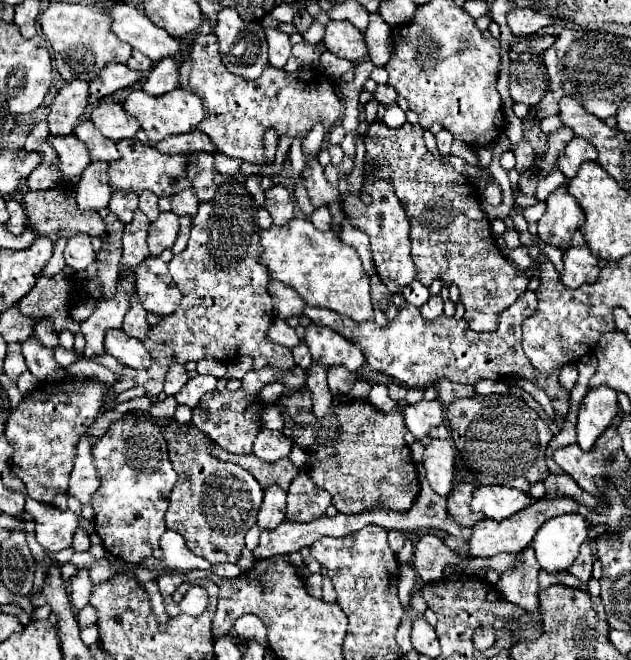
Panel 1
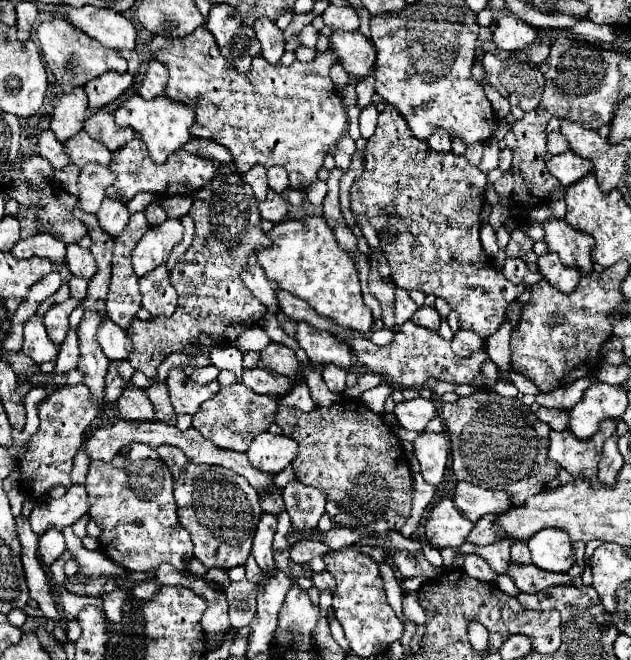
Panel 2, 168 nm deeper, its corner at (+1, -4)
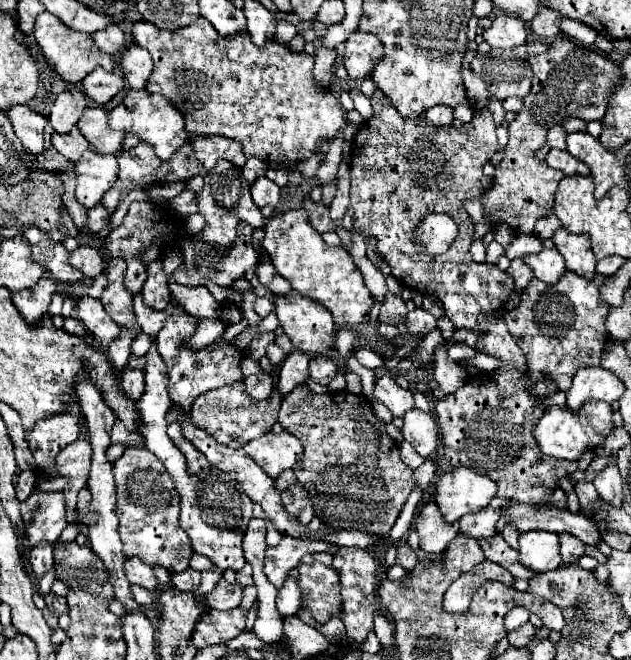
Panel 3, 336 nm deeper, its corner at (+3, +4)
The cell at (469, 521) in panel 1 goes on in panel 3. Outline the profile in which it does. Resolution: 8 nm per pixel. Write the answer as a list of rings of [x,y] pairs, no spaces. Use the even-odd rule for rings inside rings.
[[[427,503],[415,519],[419,547],[427,553],[441,553],[447,543],[457,535],[459,523],[447,523],[435,503]]]

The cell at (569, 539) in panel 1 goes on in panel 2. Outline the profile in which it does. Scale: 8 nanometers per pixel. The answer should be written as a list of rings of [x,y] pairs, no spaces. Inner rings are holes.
[[[541,529],[529,539],[531,559],[537,567],[555,573],[567,573],[575,563],[573,543],[567,531],[561,529]]]

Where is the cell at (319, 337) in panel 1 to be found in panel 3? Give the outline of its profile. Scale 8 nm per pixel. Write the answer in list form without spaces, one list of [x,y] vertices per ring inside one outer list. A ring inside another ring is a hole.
[[[297,291],[287,293],[287,295],[275,295],[275,305],[277,305],[279,323],[285,331],[285,335],[291,339],[295,349],[311,353],[311,355],[325,355],[333,347],[333,343],[335,343],[335,323],[333,323],[331,313],[323,305],[311,301],[309,297],[301,295]]]

